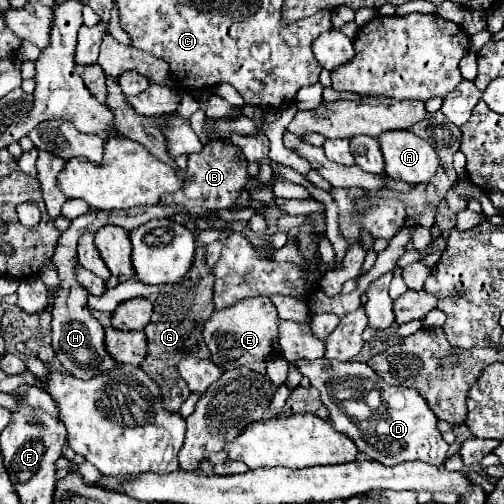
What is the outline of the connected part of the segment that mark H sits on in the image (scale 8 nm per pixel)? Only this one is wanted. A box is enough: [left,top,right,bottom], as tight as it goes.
[51,205,181,379]

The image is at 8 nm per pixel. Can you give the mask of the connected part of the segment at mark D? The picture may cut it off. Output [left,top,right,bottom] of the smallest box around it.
[295,361,449,465]

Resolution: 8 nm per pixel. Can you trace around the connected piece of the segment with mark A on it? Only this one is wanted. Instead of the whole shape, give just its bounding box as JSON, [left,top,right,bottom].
[379,131,437,183]

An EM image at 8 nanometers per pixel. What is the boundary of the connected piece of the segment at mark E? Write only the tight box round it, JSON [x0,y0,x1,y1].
[203,297,281,373]

